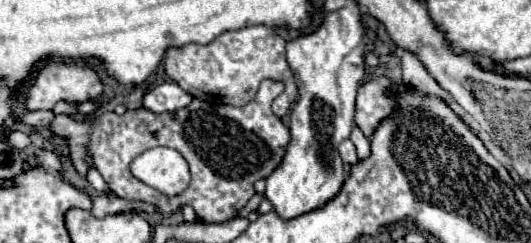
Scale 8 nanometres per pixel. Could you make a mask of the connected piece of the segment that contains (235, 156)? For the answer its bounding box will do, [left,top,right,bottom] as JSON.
[51,80,289,224]

